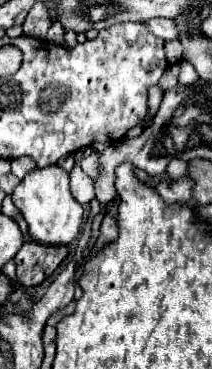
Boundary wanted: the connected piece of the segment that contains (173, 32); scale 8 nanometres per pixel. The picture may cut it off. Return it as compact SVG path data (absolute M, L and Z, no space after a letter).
M150 20L146 24L156 36L160 36L164 40L178 40L178 36L180 36L180 30L174 24L174 20Z

